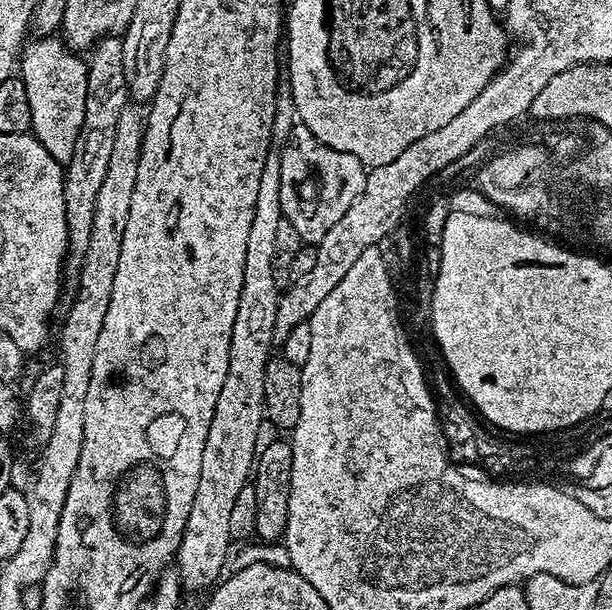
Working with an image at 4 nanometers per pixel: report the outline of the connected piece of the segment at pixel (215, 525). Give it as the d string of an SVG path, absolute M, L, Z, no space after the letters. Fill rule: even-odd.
M272 154L267 157L267 165L261 174L257 210L253 212L249 243L245 246L245 278L241 282L237 322L233 322L233 338L229 342L229 370L225 374L225 386L221 386L221 394L217 398L217 410L213 410L209 438L205 438L205 454L201 454L201 482L197 482L197 498L193 498L193 510L189 510L177 557L179 582L187 594L199 592L202 588L210 589L224 575L227 547L233 544L229 517L237 503L237 494L248 487L257 463L257 430L265 418L265 366L273 359L271 344L276 343L275 323L281 281L275 270L275 243L278 227L283 222L281 166L279 156Z

